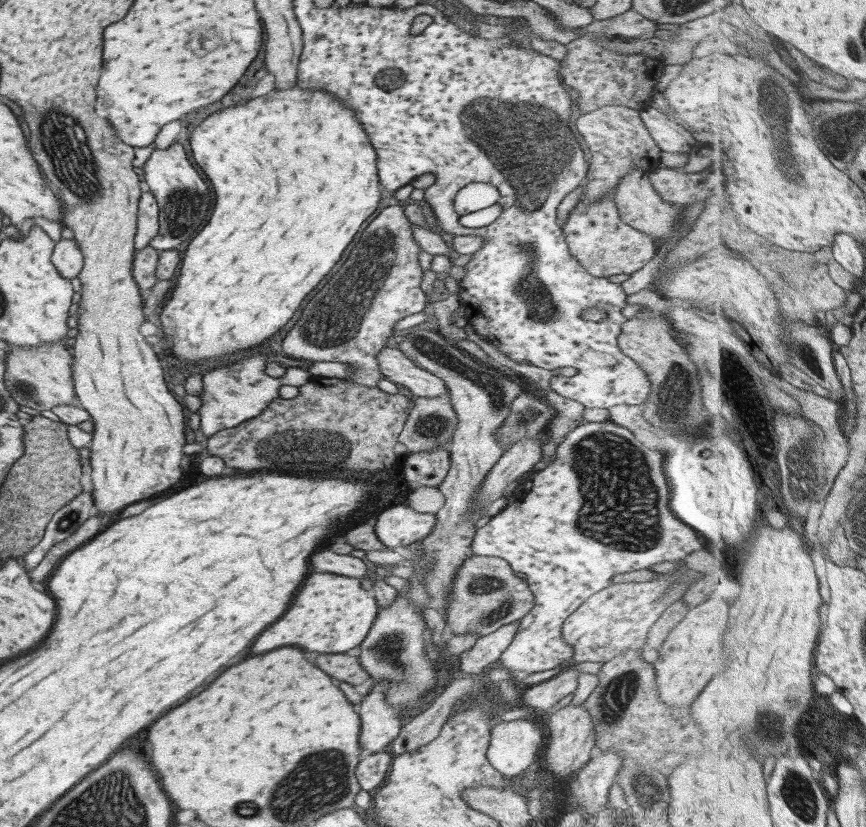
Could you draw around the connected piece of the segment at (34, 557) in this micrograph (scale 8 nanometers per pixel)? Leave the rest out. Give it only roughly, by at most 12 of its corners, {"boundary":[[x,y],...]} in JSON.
{"boundary":[[91,492],[52,516],[39,544],[22,558],[28,572],[50,548],[97,514]]}

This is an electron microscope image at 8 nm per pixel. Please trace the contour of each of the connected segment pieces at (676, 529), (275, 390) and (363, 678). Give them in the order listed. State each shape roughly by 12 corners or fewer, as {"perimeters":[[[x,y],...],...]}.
{"perimeters":[[[583,422],[475,555],[534,609],[499,663],[574,664],[562,626],[616,574],[704,539],[668,508],[662,454]],[[264,352],[204,374],[200,428],[210,438],[260,415],[282,385],[313,379],[264,373]],[[322,654],[326,674],[356,688],[371,680],[356,657]]]}

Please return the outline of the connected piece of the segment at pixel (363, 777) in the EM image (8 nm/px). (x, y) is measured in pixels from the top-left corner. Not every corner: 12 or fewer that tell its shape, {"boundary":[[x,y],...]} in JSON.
{"boundary":[[384,751],[362,757],[355,772],[360,788],[378,790],[392,758]]}

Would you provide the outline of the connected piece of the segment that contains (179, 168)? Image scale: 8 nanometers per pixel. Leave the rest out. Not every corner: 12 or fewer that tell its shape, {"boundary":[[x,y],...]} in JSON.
{"boundary":[[182,144],[154,149],[142,167],[159,206],[149,246],[194,238],[214,198]]}

